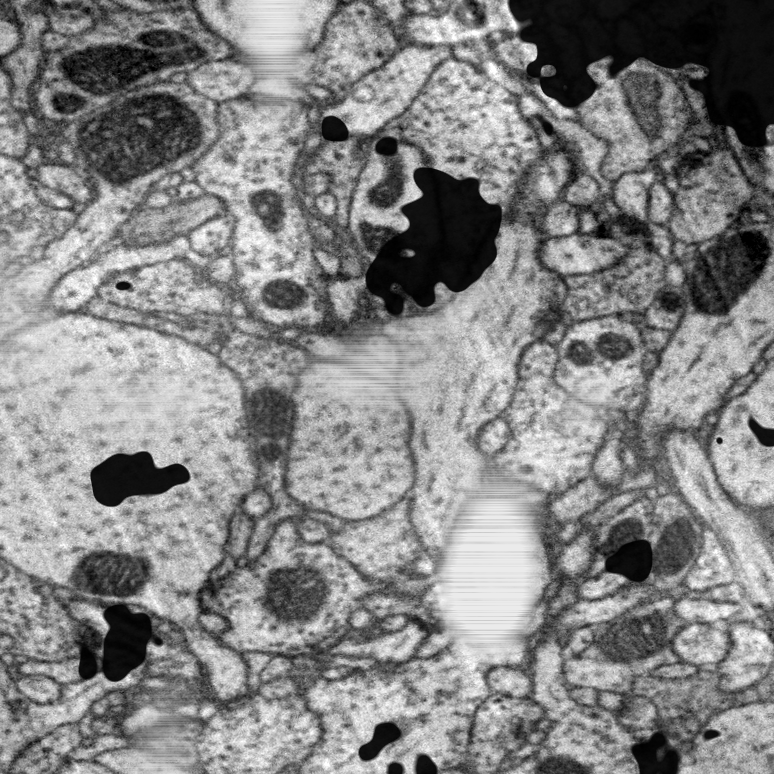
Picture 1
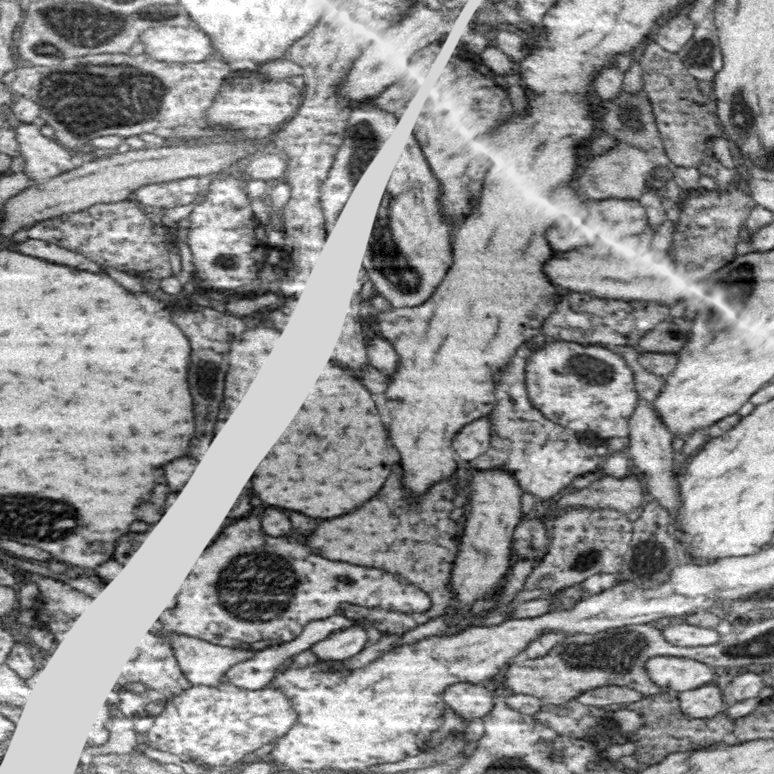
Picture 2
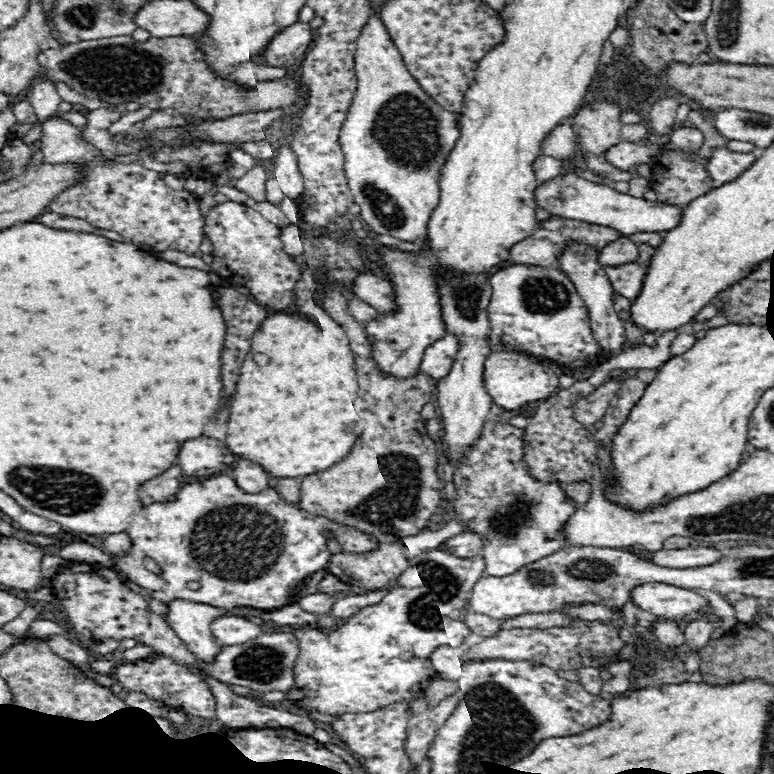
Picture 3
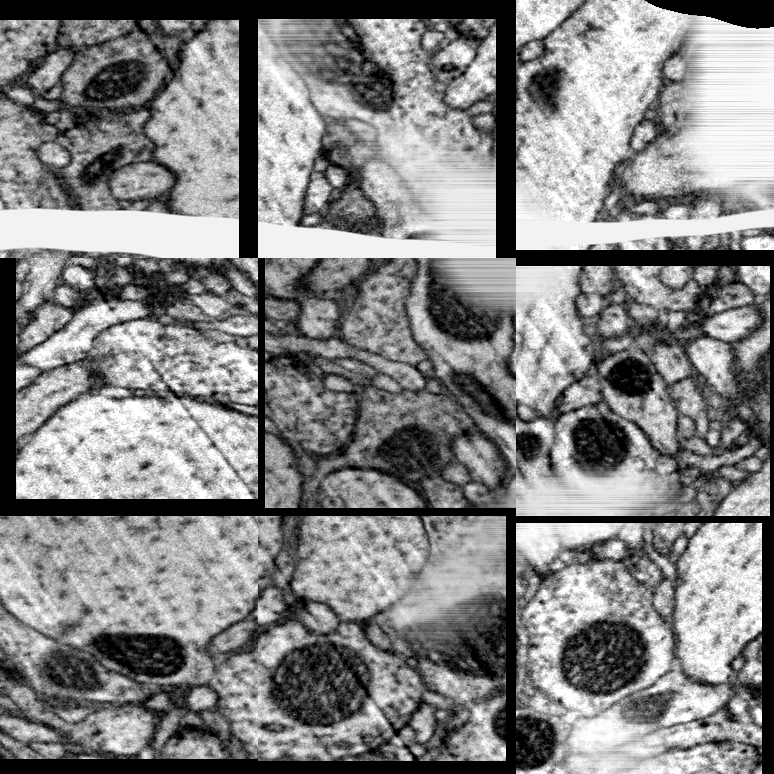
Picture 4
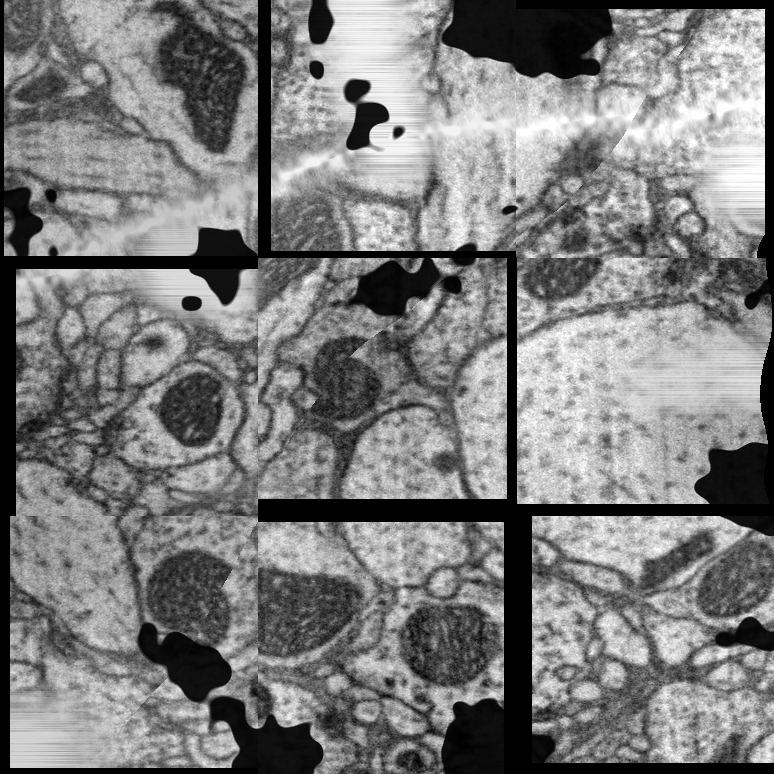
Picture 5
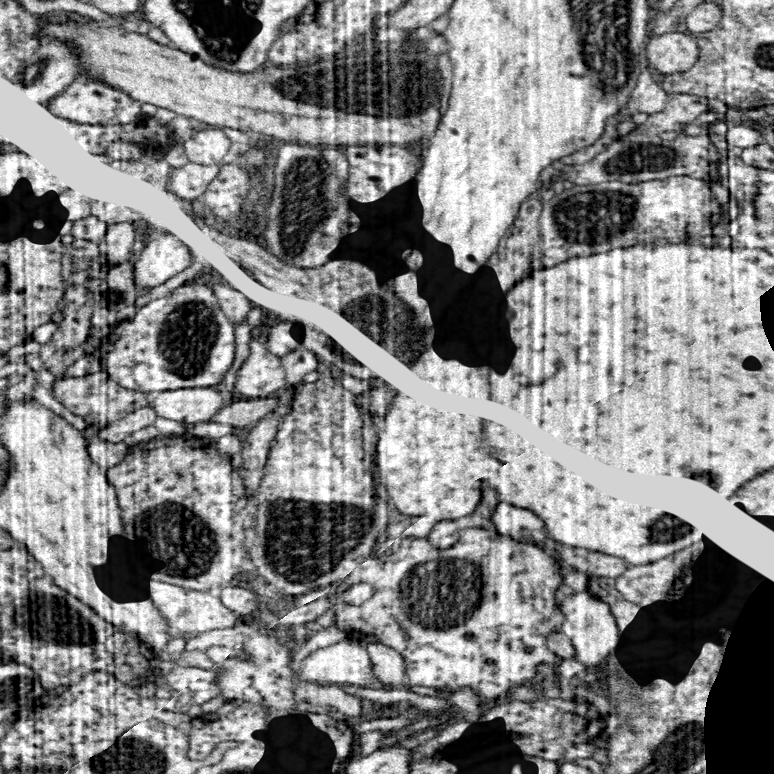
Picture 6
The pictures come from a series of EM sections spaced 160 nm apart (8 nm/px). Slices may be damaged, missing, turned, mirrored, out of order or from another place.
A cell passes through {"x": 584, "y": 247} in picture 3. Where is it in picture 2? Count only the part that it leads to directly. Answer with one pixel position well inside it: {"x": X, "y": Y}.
{"x": 651, "y": 440}

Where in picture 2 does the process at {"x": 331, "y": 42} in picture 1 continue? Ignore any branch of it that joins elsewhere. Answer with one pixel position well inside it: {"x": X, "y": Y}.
{"x": 311, "y": 139}

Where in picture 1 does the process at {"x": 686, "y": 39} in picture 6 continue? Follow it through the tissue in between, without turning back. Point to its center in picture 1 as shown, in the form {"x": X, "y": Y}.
{"x": 225, "y": 80}

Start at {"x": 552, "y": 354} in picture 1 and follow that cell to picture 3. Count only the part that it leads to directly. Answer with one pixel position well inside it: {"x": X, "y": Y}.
{"x": 513, "y": 380}

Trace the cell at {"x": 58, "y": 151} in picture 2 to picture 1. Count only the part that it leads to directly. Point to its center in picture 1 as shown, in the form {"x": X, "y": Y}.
{"x": 60, "y": 177}

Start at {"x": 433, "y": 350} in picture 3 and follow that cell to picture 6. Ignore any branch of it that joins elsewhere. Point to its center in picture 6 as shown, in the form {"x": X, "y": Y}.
{"x": 261, "y": 375}

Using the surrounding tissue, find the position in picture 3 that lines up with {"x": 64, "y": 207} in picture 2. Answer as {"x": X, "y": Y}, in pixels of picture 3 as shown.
{"x": 89, "y": 182}

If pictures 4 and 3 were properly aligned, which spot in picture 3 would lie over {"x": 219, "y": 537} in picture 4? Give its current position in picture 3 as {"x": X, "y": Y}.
{"x": 150, "y": 386}

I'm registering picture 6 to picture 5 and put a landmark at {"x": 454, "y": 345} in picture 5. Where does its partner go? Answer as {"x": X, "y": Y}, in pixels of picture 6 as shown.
{"x": 507, "y": 277}

